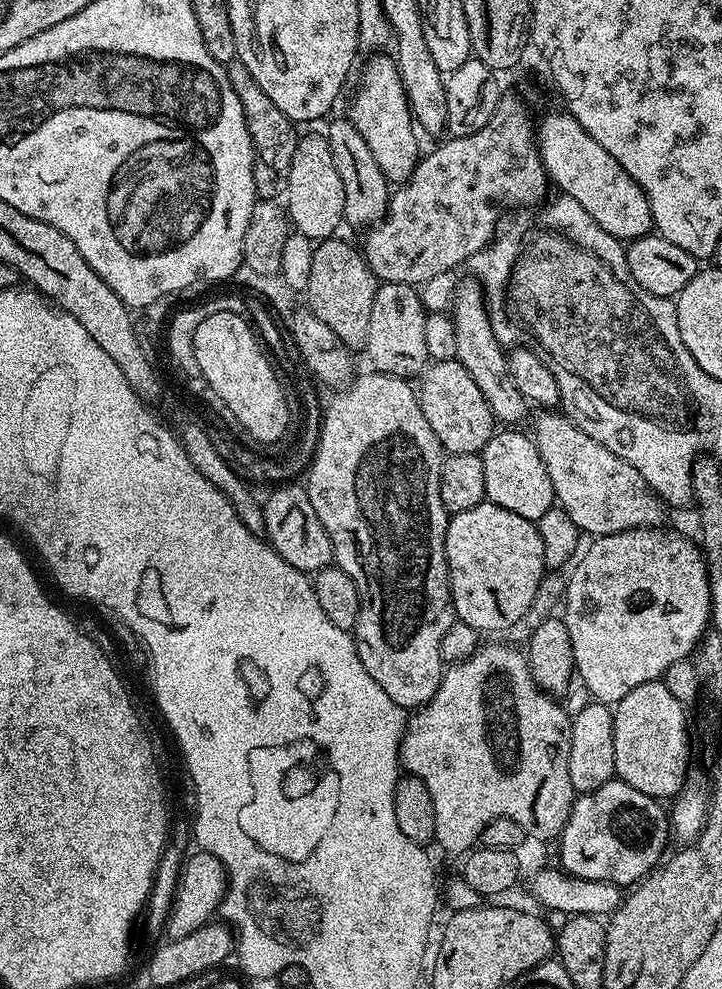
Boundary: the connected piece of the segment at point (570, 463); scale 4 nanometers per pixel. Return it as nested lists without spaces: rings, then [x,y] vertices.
[[[544,410],[539,414],[536,421],[531,421],[531,435],[538,446],[538,454],[542,454],[542,462],[546,466],[546,472],[550,477],[551,485],[554,486],[555,501],[565,514],[574,522],[581,533],[590,533],[590,536],[609,536],[625,532],[631,528],[654,528],[663,525],[666,505],[655,490],[644,481],[642,474],[634,470],[625,459],[619,458],[613,451],[607,450],[606,446],[594,442],[586,430],[582,430],[575,419],[562,416],[558,410]]]

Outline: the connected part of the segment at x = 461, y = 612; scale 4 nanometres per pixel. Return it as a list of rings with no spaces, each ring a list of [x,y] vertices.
[[[485,502],[474,506],[474,510],[455,513],[448,522],[444,549],[448,559],[448,581],[452,587],[456,620],[474,626],[482,634],[503,633],[514,626],[534,601],[539,582],[546,573],[539,527],[533,521],[513,514],[511,510],[502,510],[502,506],[497,504]]]

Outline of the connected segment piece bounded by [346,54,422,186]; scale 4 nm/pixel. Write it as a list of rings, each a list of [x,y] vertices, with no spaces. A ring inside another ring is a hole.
[[[373,55],[372,61],[364,68],[364,81],[352,100],[352,109],[346,112],[347,119],[366,138],[370,152],[374,154],[374,162],[382,170],[382,174],[393,185],[399,186],[412,176],[422,149],[416,145],[418,128],[412,118],[412,111],[406,98],[406,90],[402,86],[402,78],[396,69],[396,61],[391,55]]]

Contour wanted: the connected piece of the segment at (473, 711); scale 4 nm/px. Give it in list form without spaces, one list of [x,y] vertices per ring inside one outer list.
[[[481,643],[473,656],[457,664],[445,667],[444,677],[440,680],[440,685],[434,694],[434,698],[409,719],[407,731],[404,733],[404,741],[400,744],[400,763],[403,771],[409,776],[422,778],[422,782],[426,782],[426,790],[430,790],[430,798],[434,798],[435,843],[437,845],[441,844],[448,852],[467,854],[473,851],[477,847],[482,830],[486,830],[486,826],[490,826],[490,822],[494,822],[503,816],[518,822],[518,826],[522,826],[522,830],[527,835],[537,836],[540,839],[552,842],[564,831],[566,822],[572,813],[572,801],[574,799],[572,783],[570,782],[570,730],[572,729],[572,716],[556,701],[559,699],[553,698],[544,689],[536,685],[528,665],[527,655],[515,643],[505,643]]]

